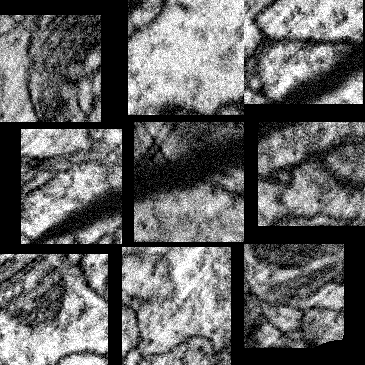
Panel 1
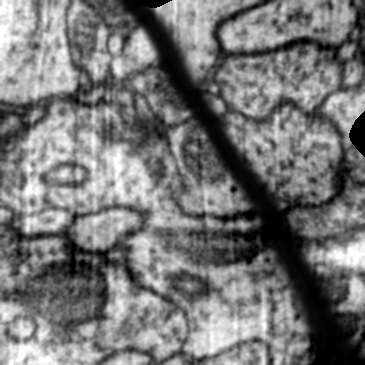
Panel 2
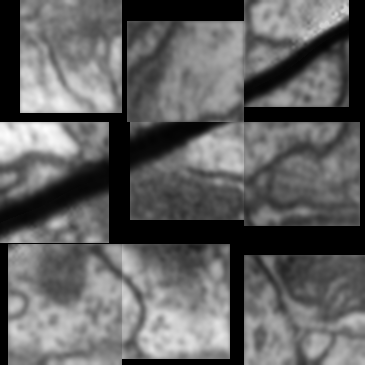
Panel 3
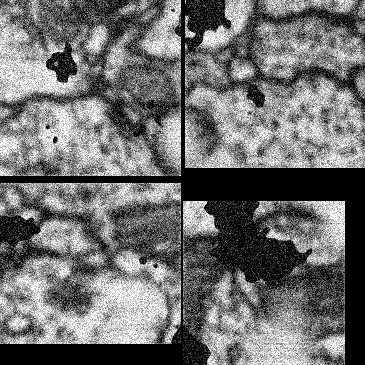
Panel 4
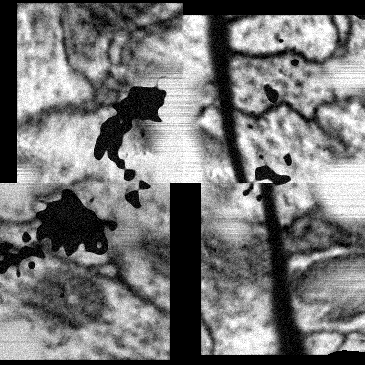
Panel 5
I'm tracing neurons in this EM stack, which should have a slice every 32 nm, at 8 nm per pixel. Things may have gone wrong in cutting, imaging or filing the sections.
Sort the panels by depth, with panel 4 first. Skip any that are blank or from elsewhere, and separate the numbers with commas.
4, 3, 5, 2, 1

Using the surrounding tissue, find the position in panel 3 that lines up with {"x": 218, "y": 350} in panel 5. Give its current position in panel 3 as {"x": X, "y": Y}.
{"x": 148, "y": 320}

